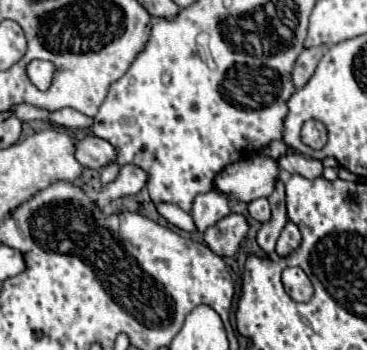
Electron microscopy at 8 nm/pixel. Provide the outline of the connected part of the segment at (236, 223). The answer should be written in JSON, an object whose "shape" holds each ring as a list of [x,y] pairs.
{"shape":[[[227,215],[215,225],[209,227],[203,235],[207,247],[219,255],[219,257],[233,257],[239,249],[239,243],[243,241],[243,237],[247,235],[247,221],[243,219],[243,215]]]}

